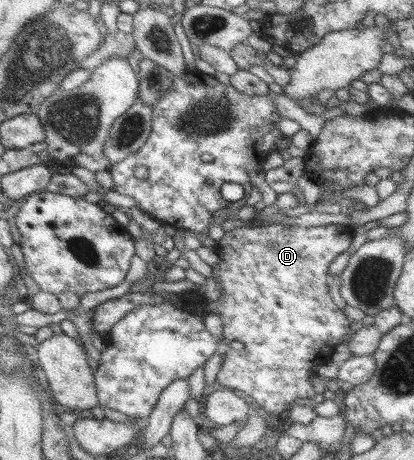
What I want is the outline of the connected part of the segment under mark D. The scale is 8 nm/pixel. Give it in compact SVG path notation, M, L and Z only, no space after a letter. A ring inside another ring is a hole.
M256 223L251 227L234 227L223 232L215 241L214 249L218 254L217 263L212 267L214 278L219 282L222 293L218 300L202 303L202 300L189 298L168 299L151 293L127 293L122 297L110 299L94 307L93 330L102 339L110 337L110 331L121 318L125 318L131 310L143 304L160 304L169 302L184 311L190 311L204 319L215 312L220 316L223 330L224 359L217 374L215 386L230 389L244 395L255 406L264 408L270 415L283 414L290 402L298 398L316 396L310 383L310 376L316 375L320 365L331 358L335 346L342 338L351 335L351 322L348 321L344 310L340 310L328 293L330 275L328 266L352 244L352 233L334 223L323 226L302 227L298 225L283 225L282 223Z

